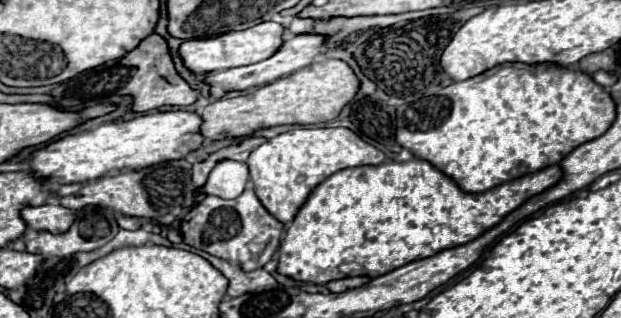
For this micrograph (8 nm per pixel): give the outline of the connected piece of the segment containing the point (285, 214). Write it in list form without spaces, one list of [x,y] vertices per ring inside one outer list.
[[[295,128],[267,140],[247,158],[257,198],[267,212],[283,224],[289,224],[309,198],[311,190],[337,170],[365,164],[377,166],[379,162],[385,162],[385,154],[361,140],[349,128]]]

